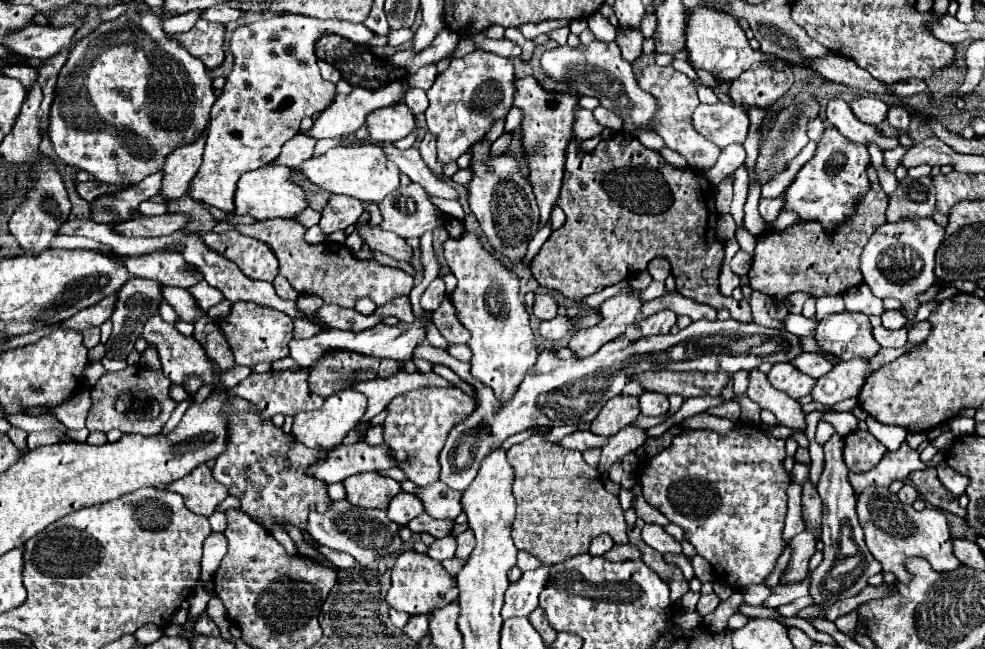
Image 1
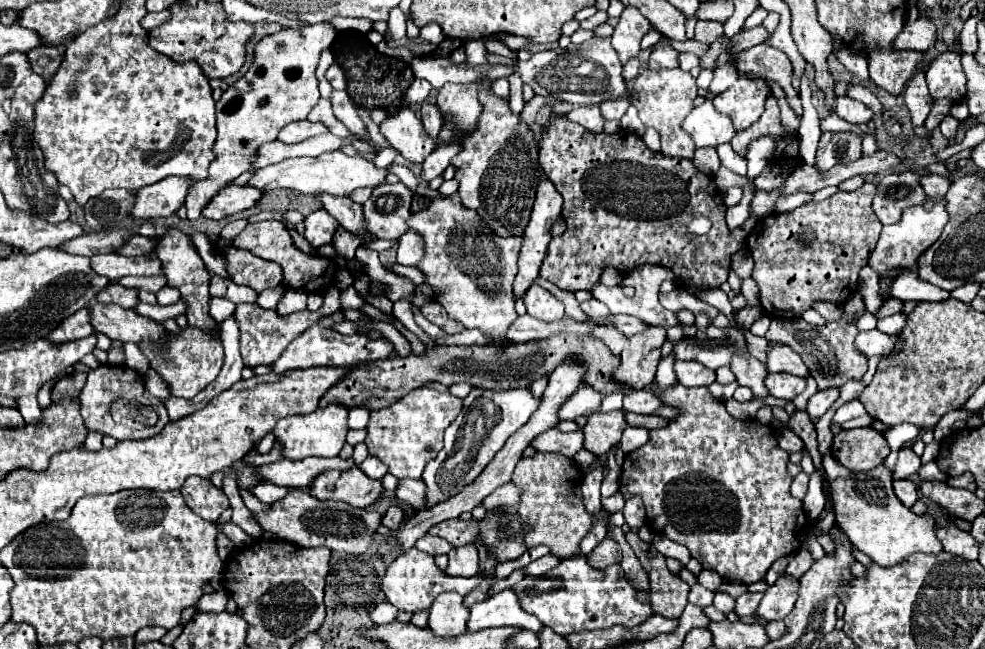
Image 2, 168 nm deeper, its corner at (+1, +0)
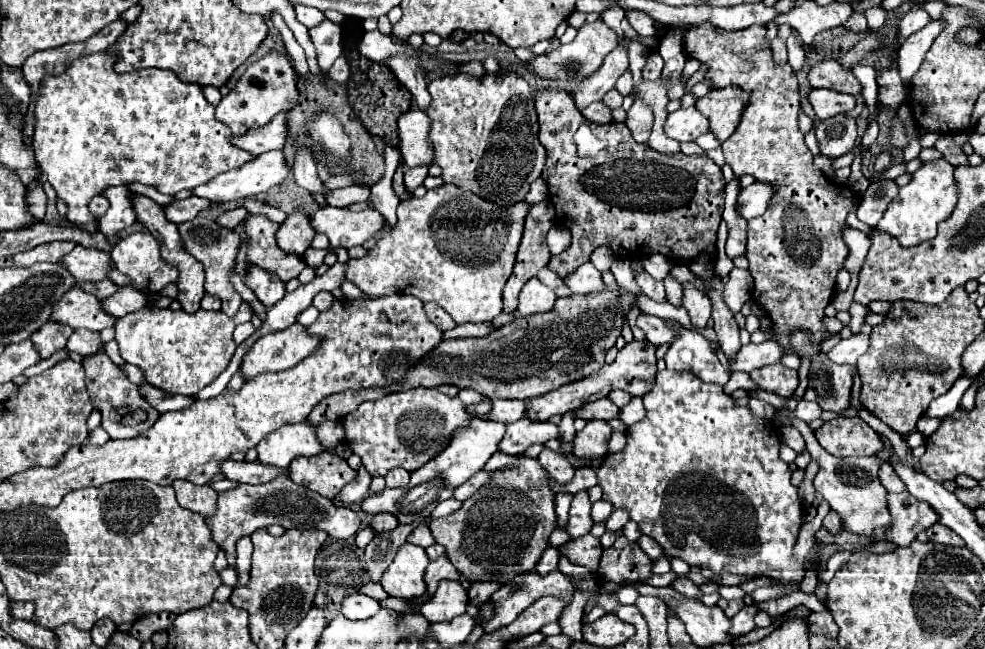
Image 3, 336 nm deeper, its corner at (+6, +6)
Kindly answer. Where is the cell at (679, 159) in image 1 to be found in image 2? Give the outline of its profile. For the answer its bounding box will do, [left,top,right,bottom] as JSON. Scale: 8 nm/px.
[642,127,660,151]

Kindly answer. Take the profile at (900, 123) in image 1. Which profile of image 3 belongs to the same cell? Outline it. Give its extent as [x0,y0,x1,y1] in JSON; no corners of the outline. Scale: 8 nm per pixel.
[809,61,863,95]

